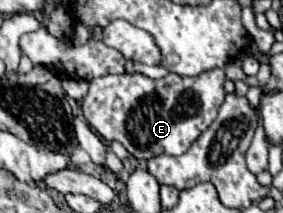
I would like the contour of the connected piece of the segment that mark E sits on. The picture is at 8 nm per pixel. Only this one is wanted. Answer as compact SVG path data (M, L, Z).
M221 68L201 72L199 76L193 76L193 78L183 78L171 72L159 80L147 78L143 74L121 74L121 76L109 74L89 82L89 94L81 102L81 108L83 108L85 120L97 134L101 134L107 142L113 142L113 140L121 142L127 148L127 152L137 160L151 160L161 154L181 156L197 140L197 136L203 130L207 130L209 124L215 120L219 106L223 104L223 98L225 98L223 82L225 82L225 72Z

